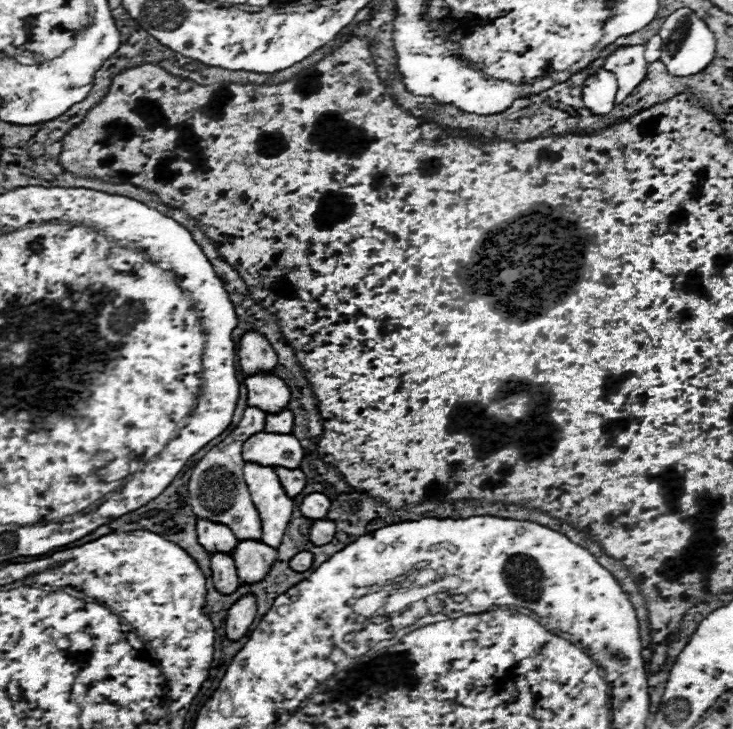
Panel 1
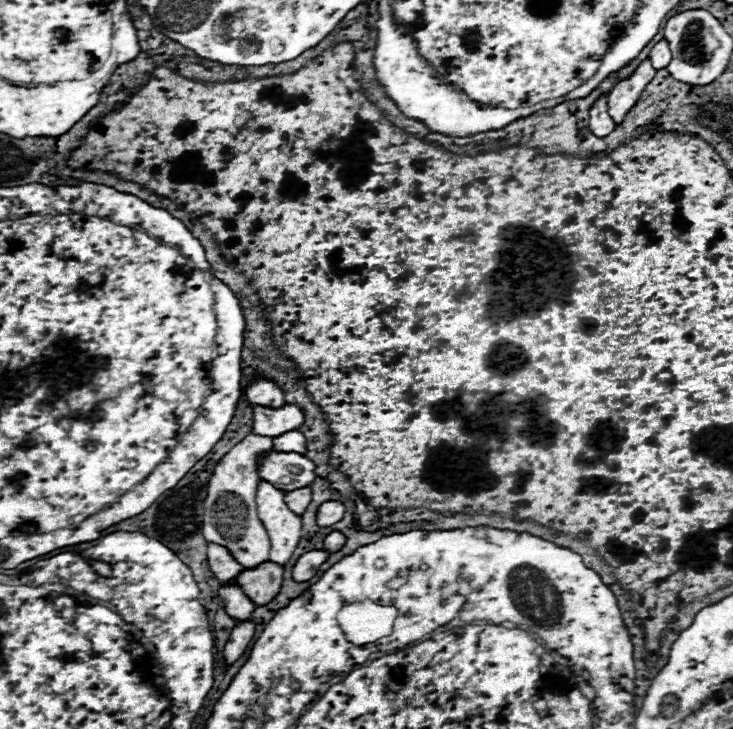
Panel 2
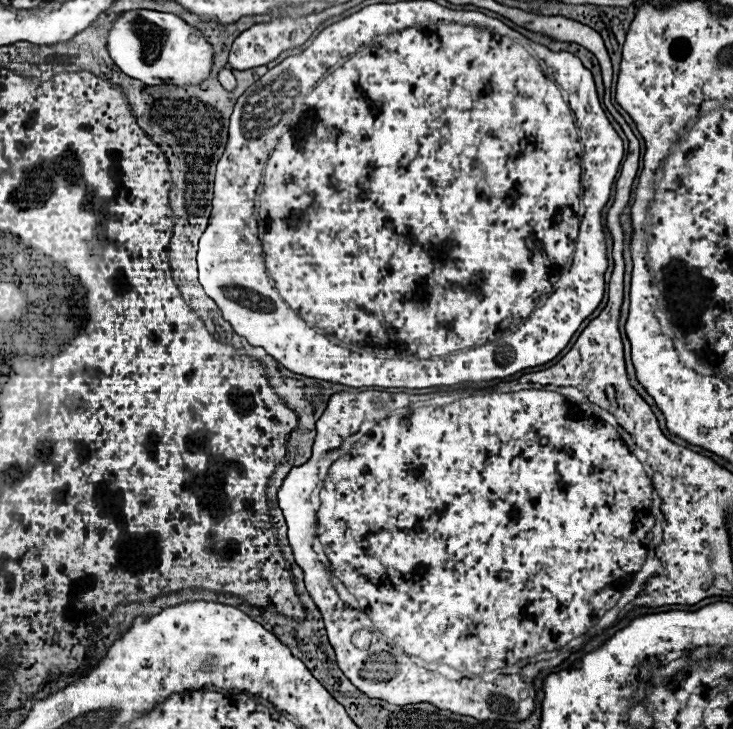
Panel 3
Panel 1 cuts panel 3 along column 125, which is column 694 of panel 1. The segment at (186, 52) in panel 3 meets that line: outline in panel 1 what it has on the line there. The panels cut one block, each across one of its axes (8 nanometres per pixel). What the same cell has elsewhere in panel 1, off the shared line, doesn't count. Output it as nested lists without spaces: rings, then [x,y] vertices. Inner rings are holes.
[[[680,8],[680,10],[672,12],[664,20],[664,24],[662,24],[658,34],[660,34],[662,42],[664,42],[660,62],[666,66],[668,74],[672,74],[672,76],[696,74],[696,72],[704,70],[706,64],[714,58],[716,40],[712,36],[712,32],[708,30],[708,26],[704,26],[704,22],[690,8]]]

